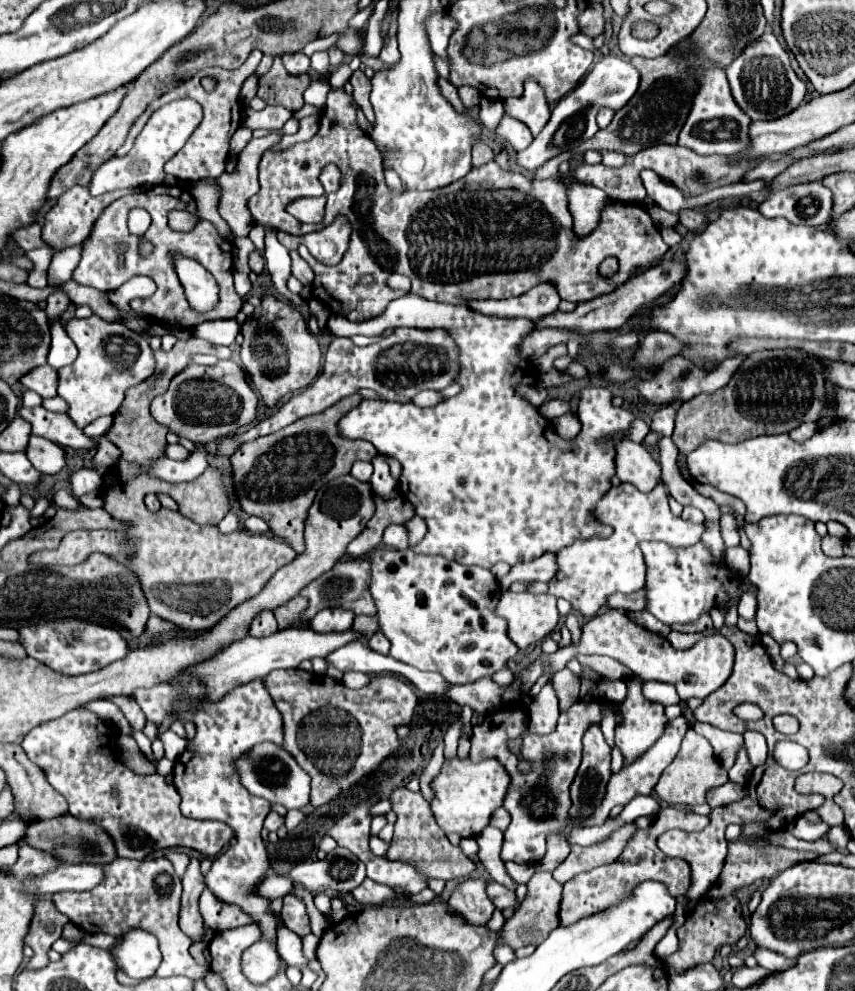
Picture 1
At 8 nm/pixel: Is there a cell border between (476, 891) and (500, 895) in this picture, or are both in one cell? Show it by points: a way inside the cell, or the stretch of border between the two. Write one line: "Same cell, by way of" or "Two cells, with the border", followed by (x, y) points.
Two cells, with the border (489, 882), (489, 884), (487, 885), (487, 893), (490, 897), (490, 900), (492, 900), (494, 906), (496, 906), (497, 909)

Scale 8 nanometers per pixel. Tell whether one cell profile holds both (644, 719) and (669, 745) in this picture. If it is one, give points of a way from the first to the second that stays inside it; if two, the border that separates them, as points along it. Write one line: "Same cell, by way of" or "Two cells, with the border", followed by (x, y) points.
Two cells, with the border (623, 767), (627, 767), (639, 757), (643, 757), (666, 733), (669, 721)

